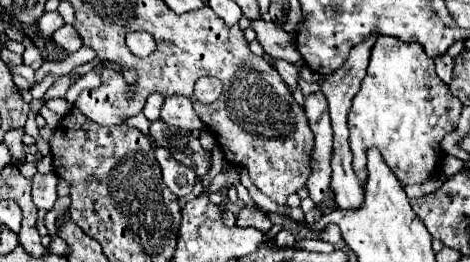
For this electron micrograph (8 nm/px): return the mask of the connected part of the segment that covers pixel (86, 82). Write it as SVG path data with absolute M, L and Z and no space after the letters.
M87 72L87 74L83 74L71 88L69 88L69 92L67 92L67 100L69 102L75 102L75 98L77 98L77 94L81 94L83 90L93 90L93 88L99 88L99 82L101 82L101 78L99 78L99 74L97 72Z

